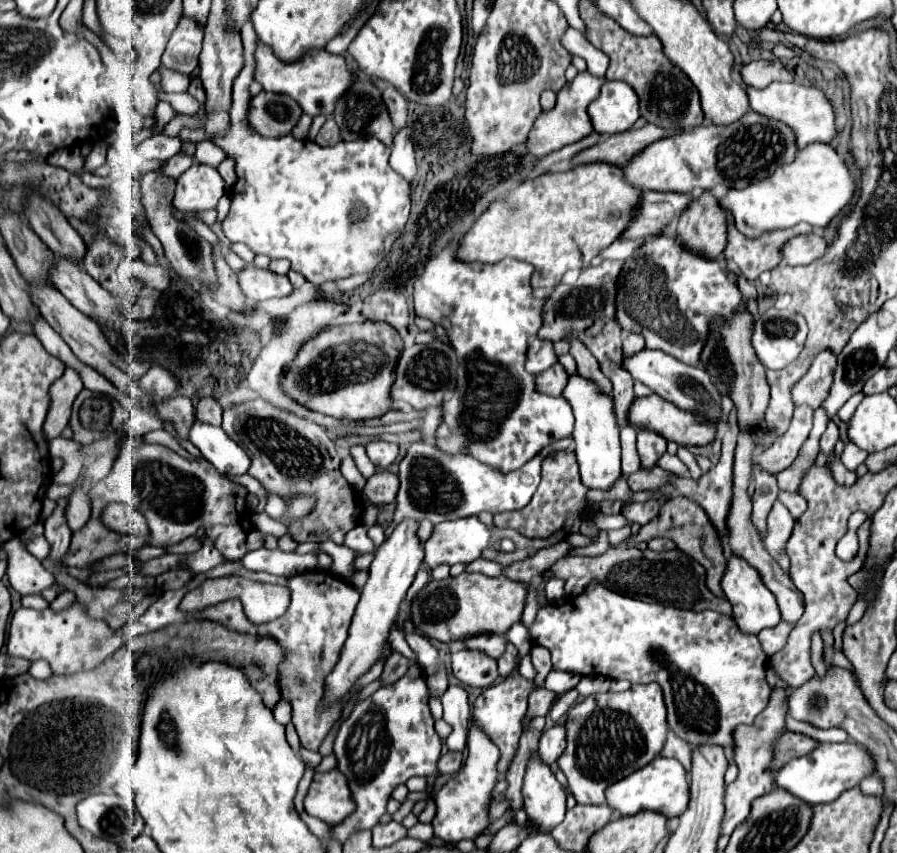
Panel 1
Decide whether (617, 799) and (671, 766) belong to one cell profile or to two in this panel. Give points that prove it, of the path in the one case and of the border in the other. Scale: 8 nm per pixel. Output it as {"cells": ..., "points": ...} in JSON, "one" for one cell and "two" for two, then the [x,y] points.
{"cells":"one","points":[[619,801],[648,792],[670,776]]}

